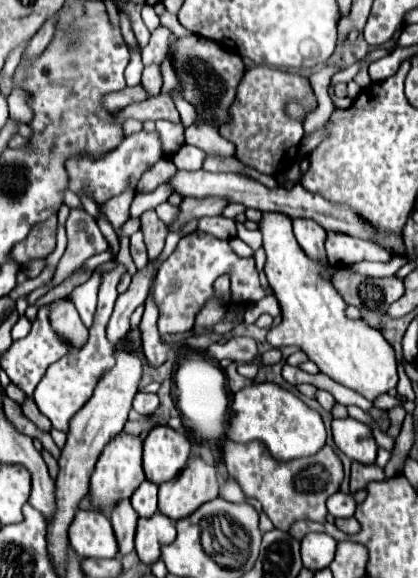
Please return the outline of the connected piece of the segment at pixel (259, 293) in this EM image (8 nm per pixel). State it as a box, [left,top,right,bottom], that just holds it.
[155,230,273,334]

